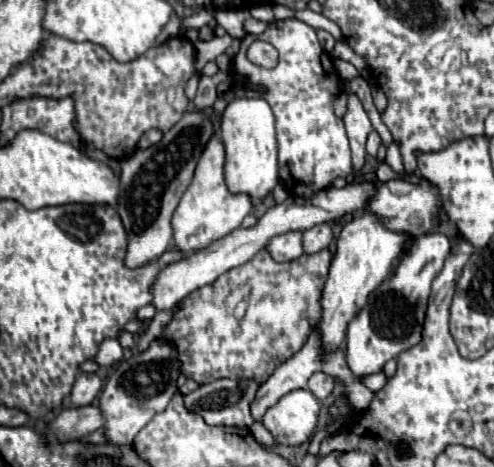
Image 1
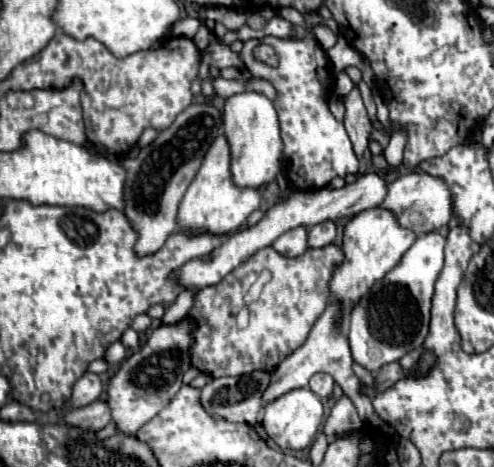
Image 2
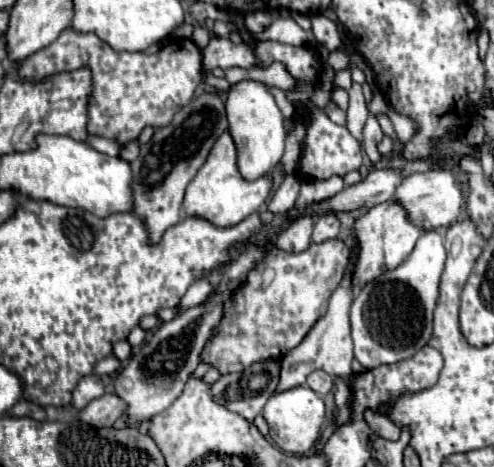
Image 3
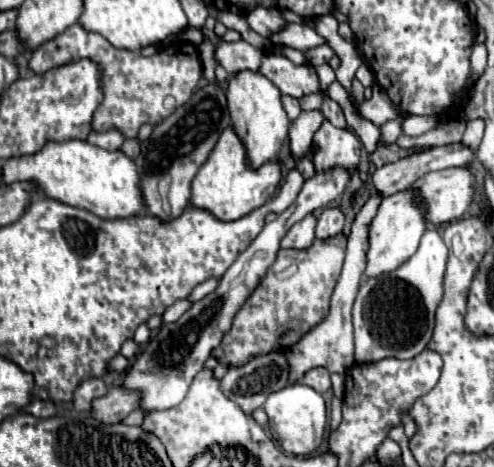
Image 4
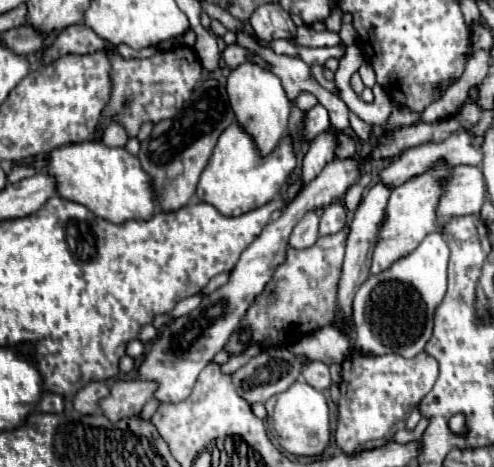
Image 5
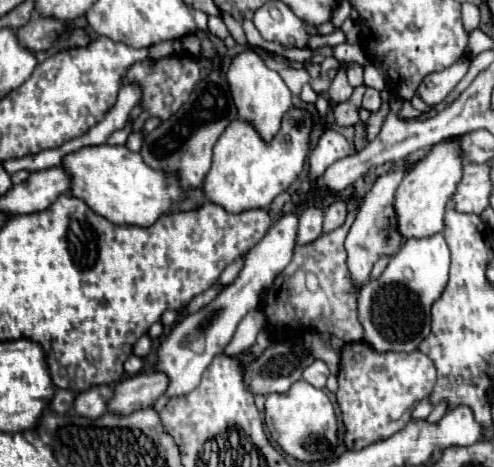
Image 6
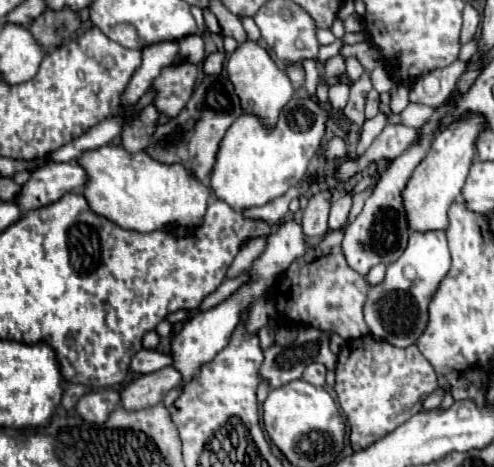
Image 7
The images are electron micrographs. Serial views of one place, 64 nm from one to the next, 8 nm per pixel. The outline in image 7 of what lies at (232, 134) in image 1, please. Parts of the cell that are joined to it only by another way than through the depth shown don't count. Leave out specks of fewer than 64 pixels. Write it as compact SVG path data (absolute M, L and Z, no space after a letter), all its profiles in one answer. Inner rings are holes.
M246 40L244 44L240 44L226 66L228 78L234 84L234 92L240 98L240 106L246 114L254 114L262 120L262 124L266 128L274 128L278 122L278 114L282 112L282 108L288 104L288 100L294 94L294 88L290 84L290 80L286 78L286 74L276 66L276 62L270 58L268 50L262 44L250 42Z

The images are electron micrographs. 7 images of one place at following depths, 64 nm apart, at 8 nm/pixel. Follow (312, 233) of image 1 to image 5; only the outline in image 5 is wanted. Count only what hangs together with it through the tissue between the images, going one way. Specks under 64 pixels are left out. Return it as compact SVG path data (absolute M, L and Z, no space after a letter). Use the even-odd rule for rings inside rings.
M330 204L320 216L320 236L336 234L346 226L346 210L342 204Z

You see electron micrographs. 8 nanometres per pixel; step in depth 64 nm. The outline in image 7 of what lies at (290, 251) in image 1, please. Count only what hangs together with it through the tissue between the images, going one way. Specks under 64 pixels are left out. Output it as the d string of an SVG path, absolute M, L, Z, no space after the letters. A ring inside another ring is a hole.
M330 192L316 194L302 216L302 232L306 238L324 236L328 232L328 210L330 210Z

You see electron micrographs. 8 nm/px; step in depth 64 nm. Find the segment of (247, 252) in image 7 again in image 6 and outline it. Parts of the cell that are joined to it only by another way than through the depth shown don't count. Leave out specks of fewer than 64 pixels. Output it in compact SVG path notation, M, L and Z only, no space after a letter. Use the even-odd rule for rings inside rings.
M240 256L234 264L230 264L230 266L220 274L220 278L218 278L218 282L216 282L216 284L220 284L220 286L230 284L230 282L236 278L236 272L240 272L240 260L244 260L244 256Z

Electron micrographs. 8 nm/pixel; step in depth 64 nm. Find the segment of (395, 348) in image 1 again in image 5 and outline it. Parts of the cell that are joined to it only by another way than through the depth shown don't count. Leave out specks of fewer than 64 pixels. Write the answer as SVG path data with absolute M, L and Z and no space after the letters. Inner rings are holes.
M432 232L412 254L408 254L404 260L398 260L388 272L370 276L358 288L354 298L354 348L362 354L372 356L418 356L432 336L434 310L442 302L446 292L446 266L448 244L444 242L440 232Z

